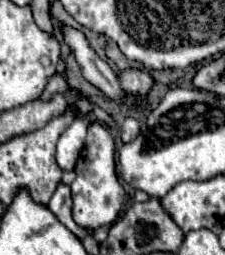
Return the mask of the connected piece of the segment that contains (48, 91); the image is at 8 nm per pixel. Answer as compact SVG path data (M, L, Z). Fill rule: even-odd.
M53 75L51 79L49 79L49 83L45 85L45 91L43 91L43 95L39 97L41 101L49 101L53 95L67 95L69 93L69 85L67 85L67 81L61 77L61 75Z

